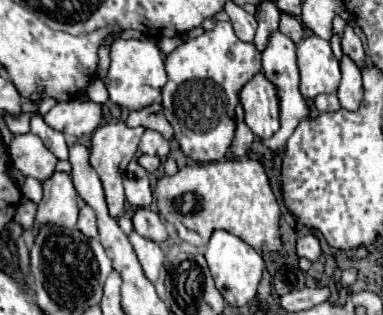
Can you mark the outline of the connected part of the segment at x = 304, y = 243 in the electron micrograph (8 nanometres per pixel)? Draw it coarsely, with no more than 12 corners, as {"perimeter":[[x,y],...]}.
{"perimeter":[[307,234],[297,240],[297,256],[317,262],[321,256],[319,238]]}

